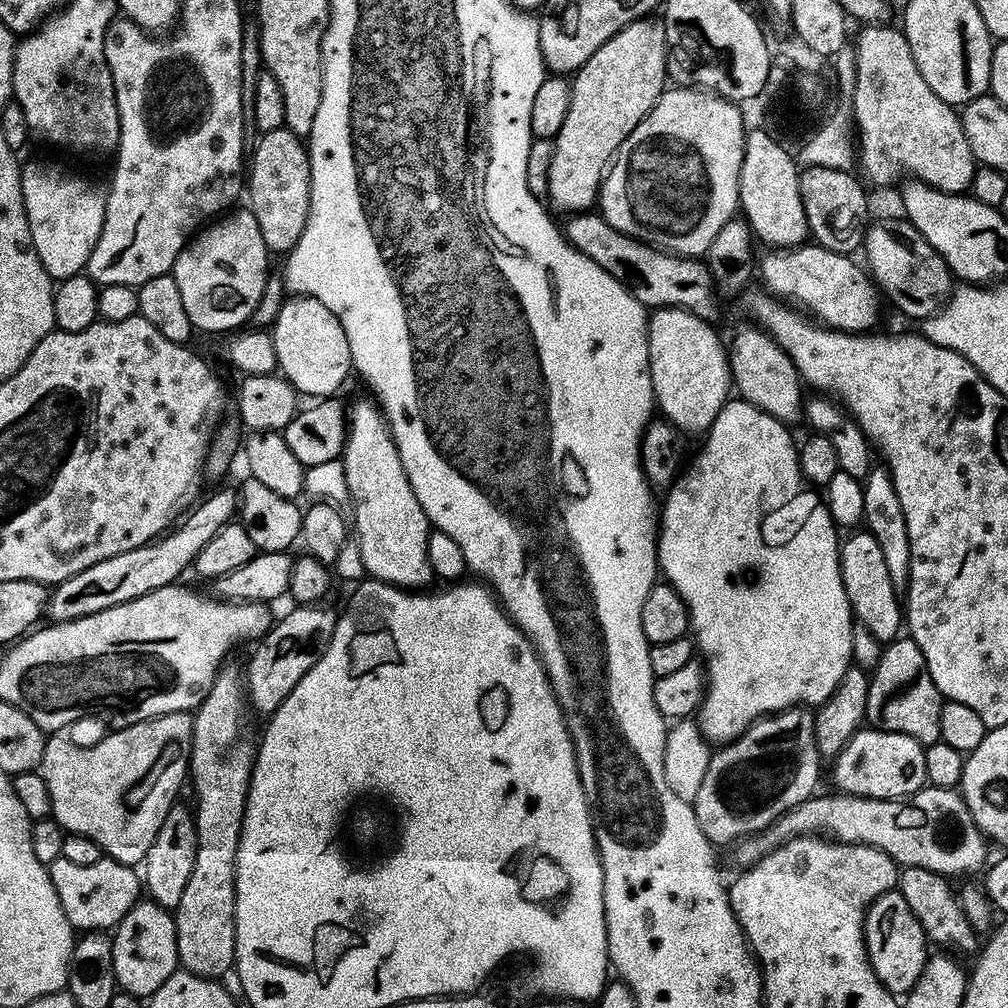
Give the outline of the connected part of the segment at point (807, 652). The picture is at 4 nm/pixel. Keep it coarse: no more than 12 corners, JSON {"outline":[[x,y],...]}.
{"outline":[[729,399],[667,489],[712,746],[852,664],[789,425]]}

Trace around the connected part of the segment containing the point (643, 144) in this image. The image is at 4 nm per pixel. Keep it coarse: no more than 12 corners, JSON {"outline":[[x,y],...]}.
{"outline":[[669,87],[598,211],[698,258],[739,209],[733,101]]}

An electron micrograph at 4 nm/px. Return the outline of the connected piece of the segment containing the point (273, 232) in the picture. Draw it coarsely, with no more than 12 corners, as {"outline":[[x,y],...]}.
{"outline":[[259,137],[246,200],[269,253],[302,238],[312,204],[305,141]]}

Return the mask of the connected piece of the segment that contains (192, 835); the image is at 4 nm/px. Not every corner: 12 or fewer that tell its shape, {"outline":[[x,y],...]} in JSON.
{"outline":[[166,814],[142,861],[147,899],[175,910],[196,861],[196,822]]}

